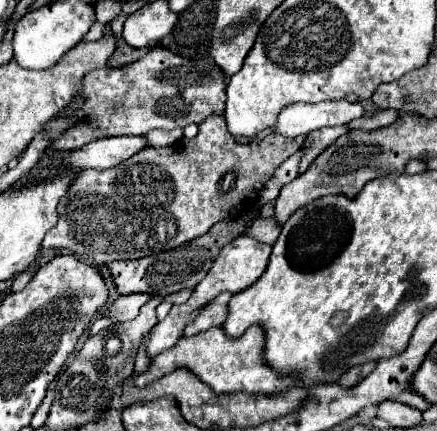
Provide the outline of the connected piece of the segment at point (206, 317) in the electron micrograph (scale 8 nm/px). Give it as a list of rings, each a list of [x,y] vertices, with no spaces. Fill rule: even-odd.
[[[224,292],[222,296],[218,296],[216,300],[212,300],[212,304],[208,304],[198,320],[194,320],[194,324],[190,324],[186,330],[184,330],[184,336],[194,336],[198,332],[204,332],[212,326],[222,326],[226,322],[226,316],[228,316],[228,302],[230,302],[232,294],[230,292]]]

